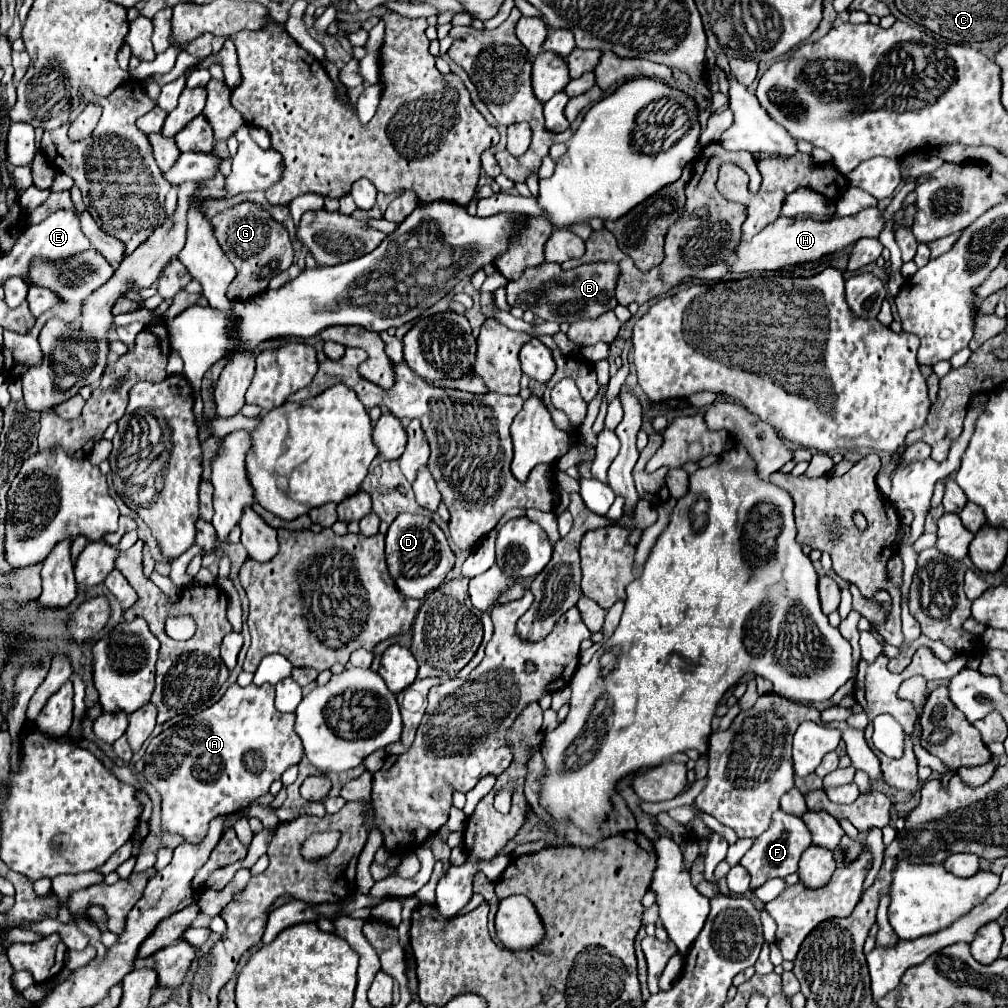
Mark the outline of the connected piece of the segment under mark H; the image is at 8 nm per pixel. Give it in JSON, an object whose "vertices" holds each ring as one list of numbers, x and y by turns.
{"vertices":[[865,209,857,215,839,217,833,215,831,219,817,221,811,217,805,219,789,219,779,217,769,227,765,227,753,239,743,239,741,247,737,247,737,261,731,265,731,271,763,271,763,269,781,269,793,267,801,263,811,263,821,259,823,255,843,251,849,245,855,245,861,237,879,237,885,227,885,217,879,209]]}

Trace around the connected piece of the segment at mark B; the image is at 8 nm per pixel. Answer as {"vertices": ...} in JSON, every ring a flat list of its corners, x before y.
{"vertices":[[543,263,539,267,527,269,521,279,509,281,507,301,509,305,517,305,523,311,531,309,543,321,555,323,575,323,581,319,597,319,605,311,613,311,619,303,615,297,619,277,617,263,589,263,579,265,571,271,563,271,557,263]]}

